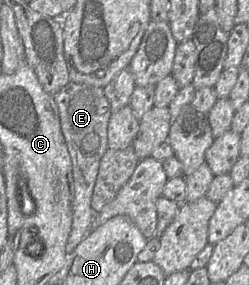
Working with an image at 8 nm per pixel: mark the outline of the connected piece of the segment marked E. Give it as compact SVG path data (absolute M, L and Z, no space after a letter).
M70 81L53 94L57 105L61 131L65 138L73 166L73 221L65 251L70 255L93 228L94 212L91 199L99 172L100 161L108 150L108 123L112 111L104 88Z

